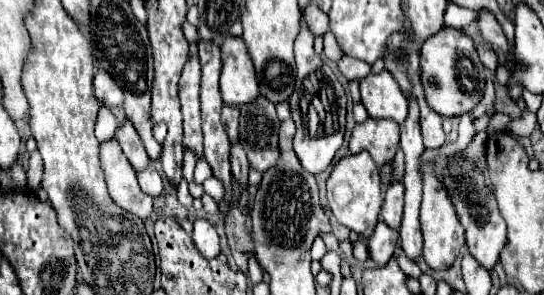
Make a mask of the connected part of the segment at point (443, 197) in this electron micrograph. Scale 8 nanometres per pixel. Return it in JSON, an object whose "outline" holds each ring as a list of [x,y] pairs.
{"outline":[[[425,163],[421,169],[423,177],[423,203],[421,203],[421,231],[423,231],[423,259],[431,269],[447,269],[465,247],[465,229],[459,223],[455,207],[441,179],[435,175],[433,163]]]}

